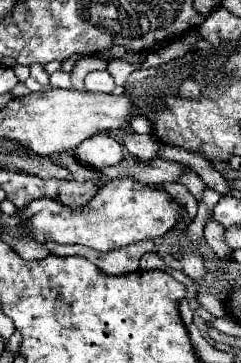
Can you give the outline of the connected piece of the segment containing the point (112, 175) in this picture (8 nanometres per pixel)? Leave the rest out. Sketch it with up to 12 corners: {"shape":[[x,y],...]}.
{"shape":[[125,156],[103,168],[107,180],[131,176],[141,184],[175,182],[183,164]]}

